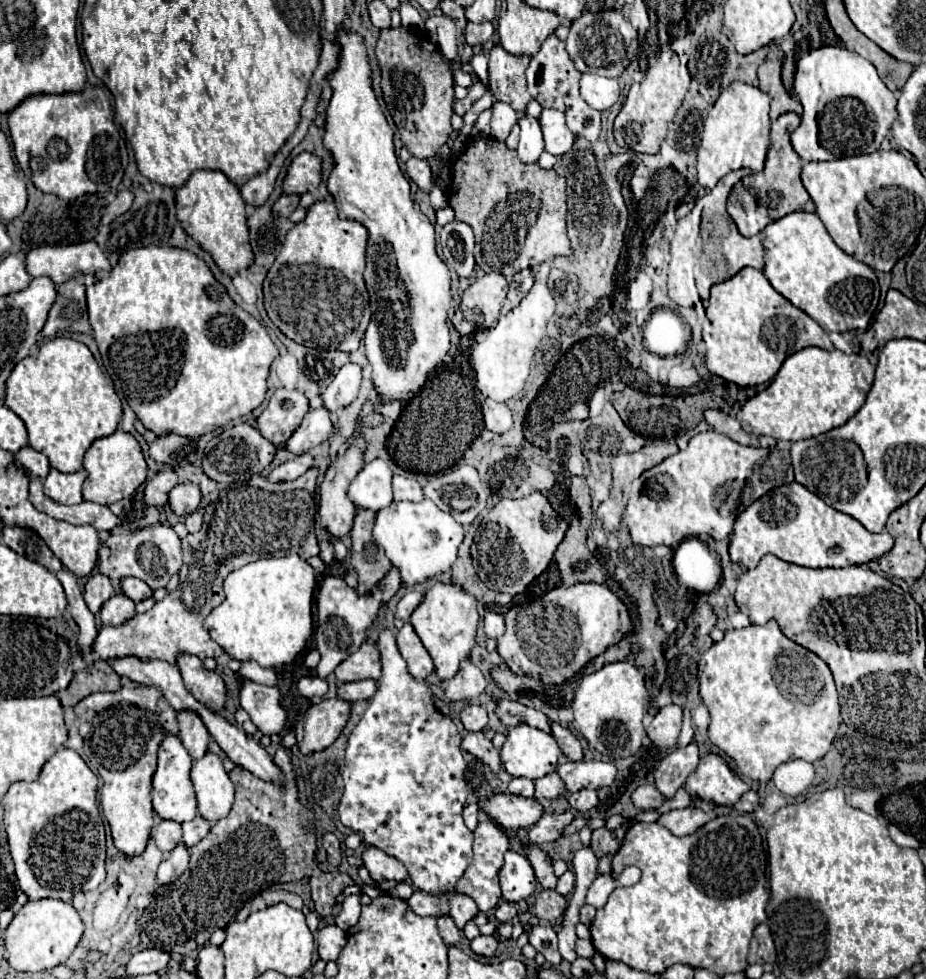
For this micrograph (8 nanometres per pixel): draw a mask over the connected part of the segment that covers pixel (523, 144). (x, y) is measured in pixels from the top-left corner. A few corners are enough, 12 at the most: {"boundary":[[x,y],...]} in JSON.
{"boundary":[[522,117],[518,159],[536,163],[544,151],[538,119]]}

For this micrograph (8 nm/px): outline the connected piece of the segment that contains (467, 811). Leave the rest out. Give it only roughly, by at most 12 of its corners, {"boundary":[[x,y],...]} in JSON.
{"boundary":[[478,805],[464,807],[464,823],[470,831],[478,825]]}

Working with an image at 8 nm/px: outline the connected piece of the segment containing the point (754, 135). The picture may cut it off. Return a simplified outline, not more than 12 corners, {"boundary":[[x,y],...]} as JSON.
{"boundary":[[726,87],[704,121],[698,183],[764,169],[770,97]]}

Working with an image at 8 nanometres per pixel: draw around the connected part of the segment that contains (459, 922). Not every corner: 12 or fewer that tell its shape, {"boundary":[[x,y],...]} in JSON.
{"boundary":[[454,895],[450,915],[462,929],[478,907],[468,895]]}

